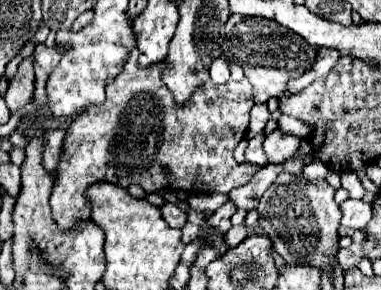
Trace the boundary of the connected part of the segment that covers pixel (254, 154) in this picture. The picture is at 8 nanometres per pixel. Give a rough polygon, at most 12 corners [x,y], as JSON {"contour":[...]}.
{"contour":[[263,133],[249,139],[245,159],[255,165],[265,165]]}

